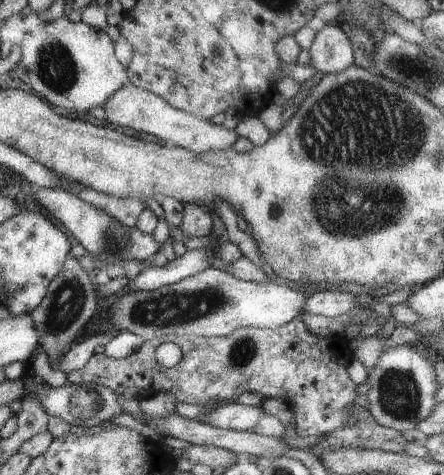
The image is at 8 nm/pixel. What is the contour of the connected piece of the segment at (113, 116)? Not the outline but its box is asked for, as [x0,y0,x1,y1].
[102,82,238,154]

